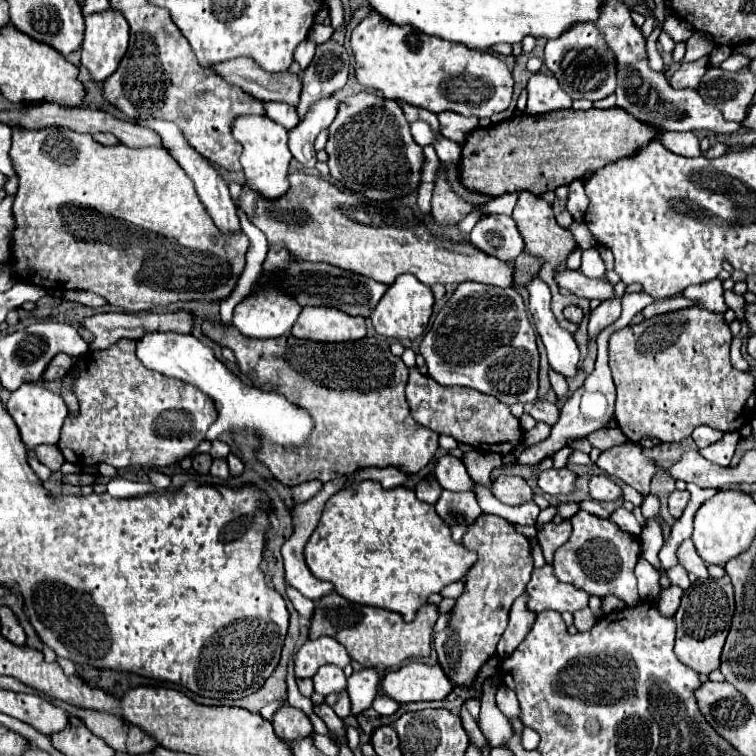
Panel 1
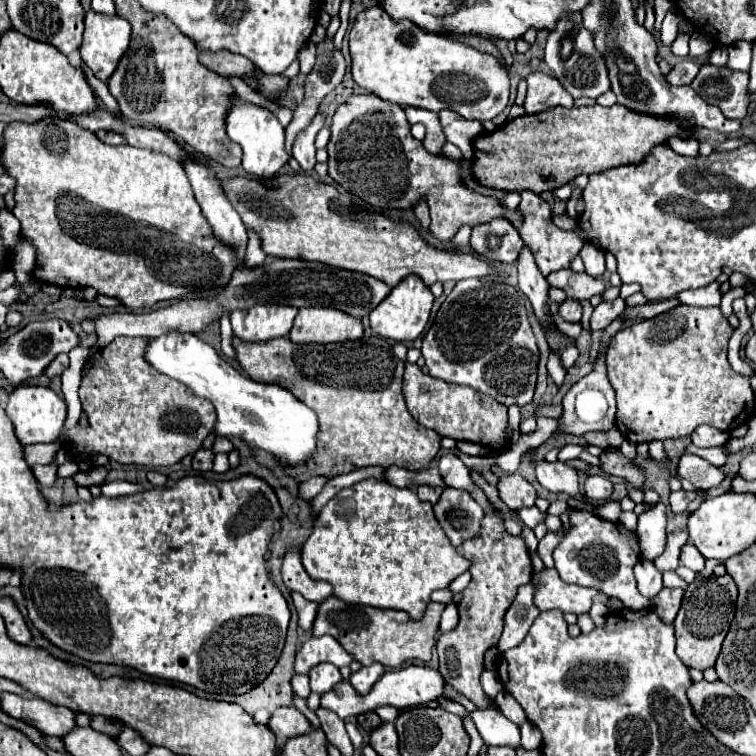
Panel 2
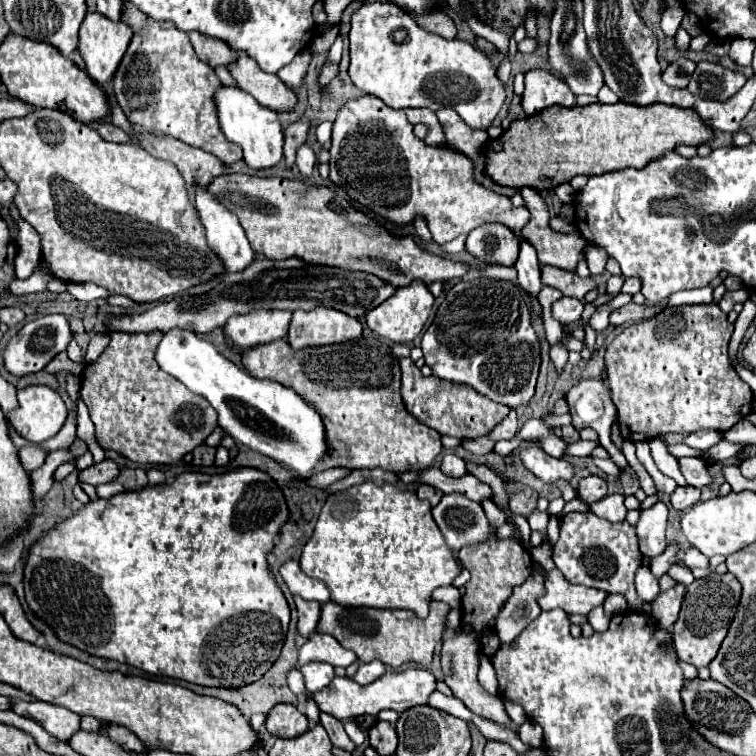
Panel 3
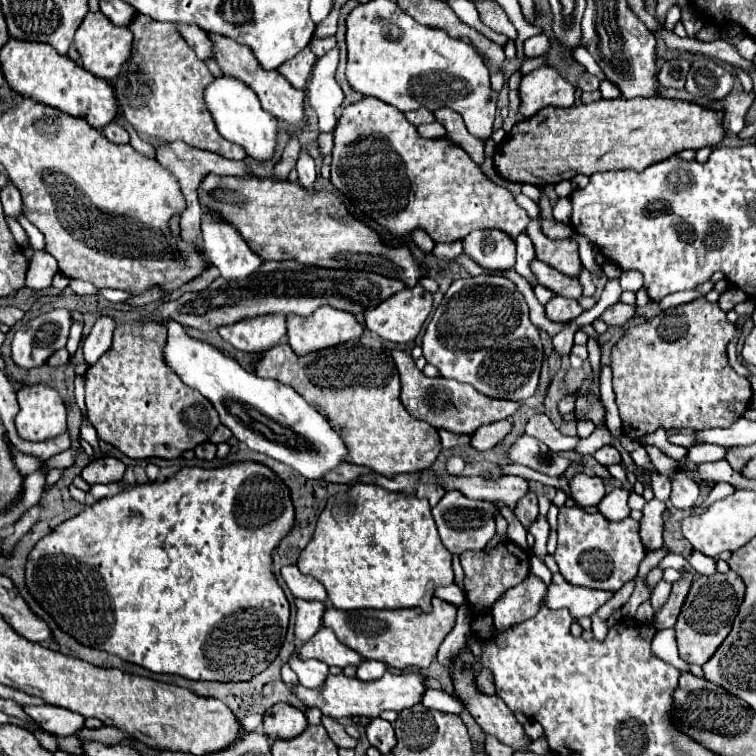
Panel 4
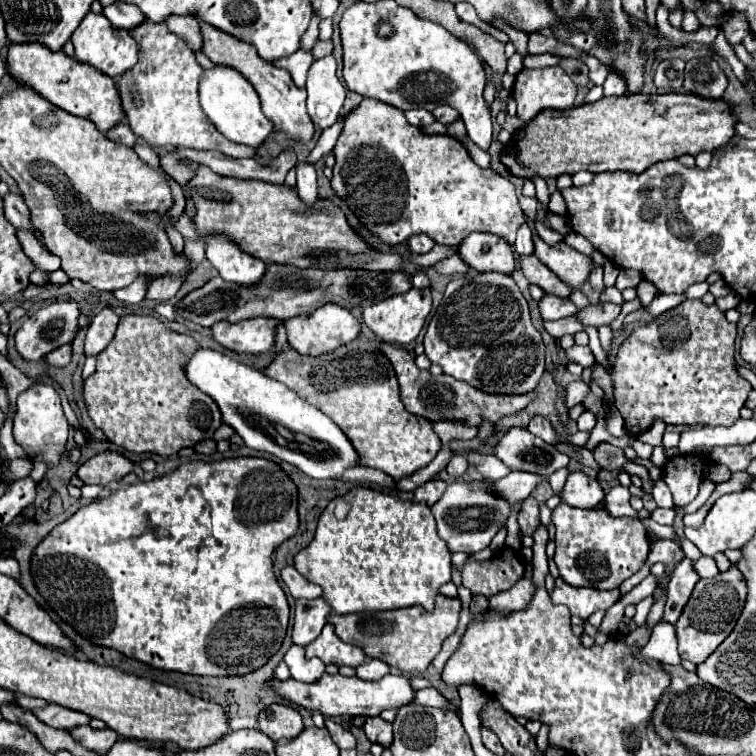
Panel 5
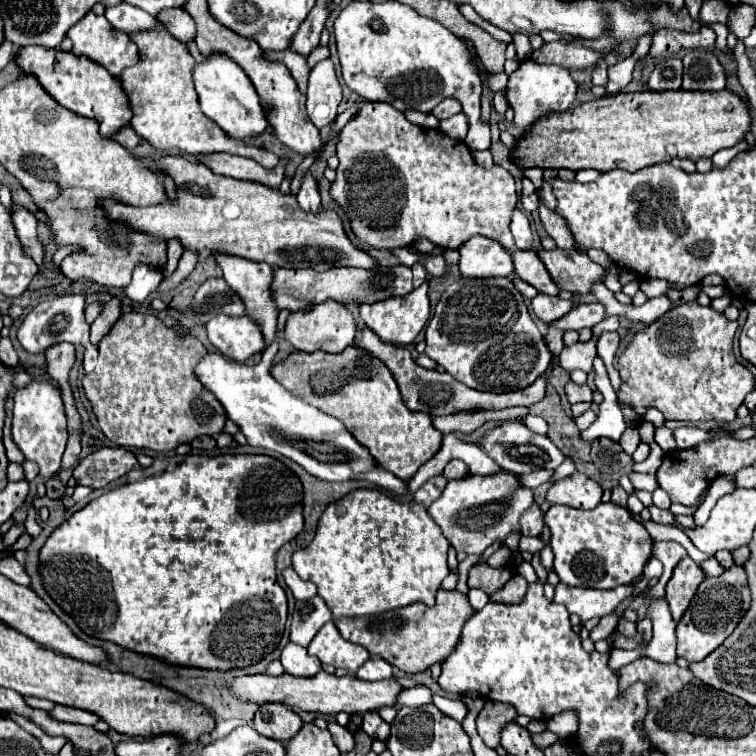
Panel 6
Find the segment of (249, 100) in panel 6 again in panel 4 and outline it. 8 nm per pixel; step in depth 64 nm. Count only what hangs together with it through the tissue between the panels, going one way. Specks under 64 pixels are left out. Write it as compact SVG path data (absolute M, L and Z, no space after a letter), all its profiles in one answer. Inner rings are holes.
M216 78L204 92L204 100L206 100L206 106L216 122L216 128L218 132L234 142L234 144L240 144L246 154L252 158L252 160L258 160L258 162L266 162L266 160L272 160L274 152L276 152L276 136L278 136L278 120L270 114L270 112L264 112L260 108L260 102L256 100L256 94L240 84L240 80L236 78Z

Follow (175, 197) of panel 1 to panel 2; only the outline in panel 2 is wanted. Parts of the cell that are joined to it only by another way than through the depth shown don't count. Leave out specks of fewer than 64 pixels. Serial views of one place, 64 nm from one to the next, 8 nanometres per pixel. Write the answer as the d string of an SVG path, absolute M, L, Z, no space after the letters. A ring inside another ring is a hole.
M40 120L40 124L8 124L4 132L4 148L2 148L2 164L6 172L16 178L16 206L14 216L20 220L22 230L20 236L30 242L36 250L36 268L32 272L32 280L42 284L54 284L60 288L94 288L98 294L118 298L122 306L138 310L138 308L152 308L156 302L164 300L178 300L192 292L204 292L214 288L228 286L232 272L240 268L240 260L236 252L212 236L212 226L204 218L194 192L190 188L188 176L184 176L184 168L180 162L154 150L140 150L128 144L124 146L108 146L96 138L92 132L84 132L76 128L76 124L68 120Z

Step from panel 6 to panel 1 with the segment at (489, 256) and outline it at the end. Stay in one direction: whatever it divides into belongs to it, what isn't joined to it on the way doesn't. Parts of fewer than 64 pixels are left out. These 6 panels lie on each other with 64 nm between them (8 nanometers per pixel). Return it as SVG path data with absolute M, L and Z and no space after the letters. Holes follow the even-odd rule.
M484 216L478 220L478 224L472 228L468 240L476 244L482 252L488 252L490 256L500 256L500 260L516 260L518 254L524 250L524 240L516 228L516 222L510 216Z

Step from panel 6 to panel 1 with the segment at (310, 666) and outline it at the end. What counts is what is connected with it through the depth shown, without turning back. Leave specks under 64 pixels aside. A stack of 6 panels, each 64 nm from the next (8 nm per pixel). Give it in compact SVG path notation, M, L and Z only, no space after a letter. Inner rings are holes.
M330 664L320 668L312 680L314 680L316 692L320 692L324 696L346 690L346 676L344 676L344 672L340 668L336 668L336 666L330 666Z

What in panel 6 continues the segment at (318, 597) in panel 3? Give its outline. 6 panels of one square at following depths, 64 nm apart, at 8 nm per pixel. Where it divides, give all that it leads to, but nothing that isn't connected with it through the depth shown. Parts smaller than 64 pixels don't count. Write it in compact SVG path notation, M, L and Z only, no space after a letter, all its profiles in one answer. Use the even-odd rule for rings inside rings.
M286 568L286 570L282 572L282 576L284 576L284 582L286 582L286 586L292 590L292 594L294 594L296 600L310 600L312 596L316 596L316 584L304 582L304 580L294 572L294 568Z

